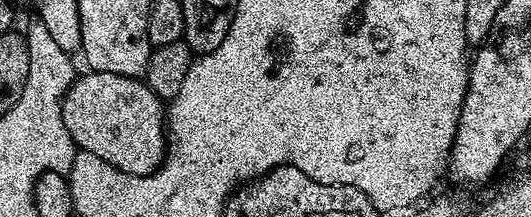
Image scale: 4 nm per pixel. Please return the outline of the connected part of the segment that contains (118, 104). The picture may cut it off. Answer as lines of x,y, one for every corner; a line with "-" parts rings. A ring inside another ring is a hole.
85,72
66,92
61,107
63,108
63,124
67,124
67,132
71,132
71,138
78,151
99,156
99,160
107,160
107,164
135,176
154,174
155,171
161,169
163,165
163,153
161,154
163,100
149,87
148,81
140,77
119,76
115,72

